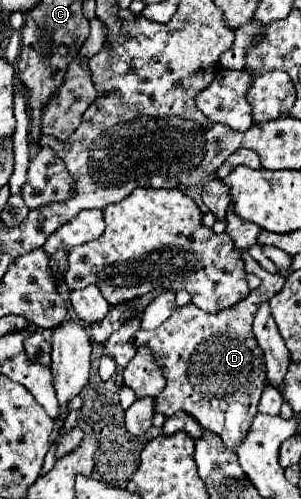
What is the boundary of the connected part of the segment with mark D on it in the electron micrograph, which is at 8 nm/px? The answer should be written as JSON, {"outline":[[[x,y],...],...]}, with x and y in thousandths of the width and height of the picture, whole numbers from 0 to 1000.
{"outline":[[[860,529],[854,553],[867,557],[867,573],[834,581],[827,593],[781,613],[694,629],[641,609],[615,609],[522,661],[455,661],[442,669],[449,693],[482,689],[515,705],[522,729],[542,737],[555,762],[542,786],[515,798],[515,826],[548,834],[575,834],[595,822],[641,830],[674,858],[728,870],[748,898],[774,906],[821,874],[887,770],[874,701],[854,693],[834,649],[860,613],[920,589],[947,565],[940,553],[894,549]]]}

